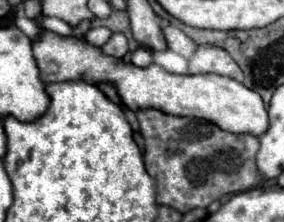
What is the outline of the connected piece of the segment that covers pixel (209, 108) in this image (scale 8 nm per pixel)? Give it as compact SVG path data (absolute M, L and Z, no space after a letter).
M42 31L32 41L32 53L36 57L40 79L44 83L54 81L86 81L86 83L108 83L118 91L120 101L130 111L160 109L168 115L198 117L218 125L230 133L250 133L260 137L268 129L268 111L260 95L242 83L222 75L174 75L158 65L136 67L122 59L104 55L100 47L90 45L84 37L62 37L50 31Z

